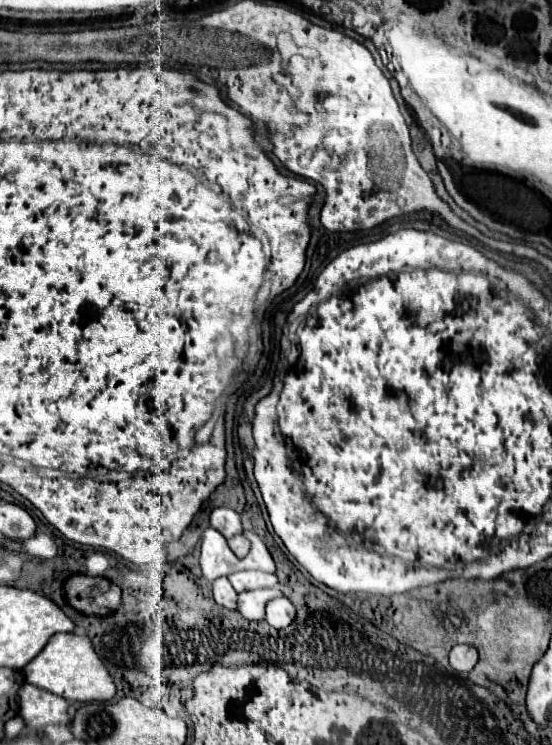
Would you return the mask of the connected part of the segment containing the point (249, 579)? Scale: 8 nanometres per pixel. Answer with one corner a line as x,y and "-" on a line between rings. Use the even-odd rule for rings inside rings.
243,570
243,572
237,572
237,574
229,574
227,576
231,586
237,590
237,592
243,592
243,590
259,590
259,588
279,588
279,581
275,574
267,572
259,572
259,570

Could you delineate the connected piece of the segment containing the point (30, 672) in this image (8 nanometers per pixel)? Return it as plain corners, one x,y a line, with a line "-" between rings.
55,634
41,654
37,654
37,658
33,658
33,662
23,668
23,674
29,684
63,696
69,702
105,702
115,696
113,678
109,676
105,664
99,660
91,640
85,634

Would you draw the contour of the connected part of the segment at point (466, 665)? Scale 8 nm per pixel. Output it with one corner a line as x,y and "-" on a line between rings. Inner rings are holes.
457,644
457,646
453,646
453,650
449,654
451,666
459,672
469,672
477,664
477,660
479,660
477,648
469,646
469,644

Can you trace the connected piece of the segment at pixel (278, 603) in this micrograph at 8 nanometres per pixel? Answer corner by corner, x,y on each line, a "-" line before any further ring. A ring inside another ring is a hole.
279,596
279,598
273,598
267,602
265,606
265,620
281,630
281,628
287,628
295,618
295,606
285,598
285,596

